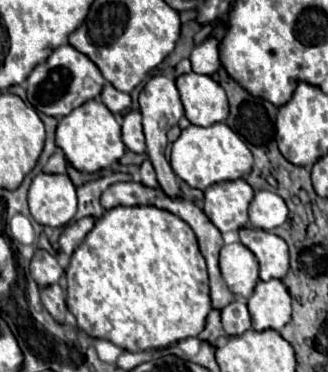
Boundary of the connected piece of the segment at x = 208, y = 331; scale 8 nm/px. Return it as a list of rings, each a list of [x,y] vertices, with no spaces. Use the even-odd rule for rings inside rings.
[[[211,311],[209,313],[209,317],[207,317],[207,325],[205,325],[205,329],[203,329],[203,333],[201,333],[201,341],[207,341],[207,343],[211,343],[211,345],[217,345],[219,343],[219,339],[223,337],[225,333],[223,333],[223,327],[221,327],[221,317],[219,317],[219,311]]]

